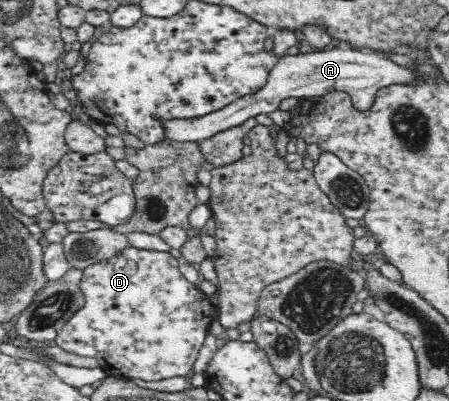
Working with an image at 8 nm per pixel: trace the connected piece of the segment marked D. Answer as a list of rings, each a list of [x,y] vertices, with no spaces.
[[[128,247],[106,260],[100,260],[100,262],[83,268],[80,291],[84,295],[84,304],[62,326],[62,331],[58,332],[56,338],[54,338],[56,344],[66,352],[98,359],[99,366],[110,377],[121,377],[122,379],[140,378],[140,380],[154,382],[154,380],[164,380],[174,376],[183,377],[186,374],[190,374],[190,370],[193,370],[192,364],[194,364],[194,360],[198,356],[198,350],[202,348],[204,338],[209,333],[210,324],[215,320],[215,313],[213,304],[208,299],[208,295],[202,292],[197,285],[188,282],[180,273],[178,269],[180,262],[181,260],[176,259],[169,252]]]

